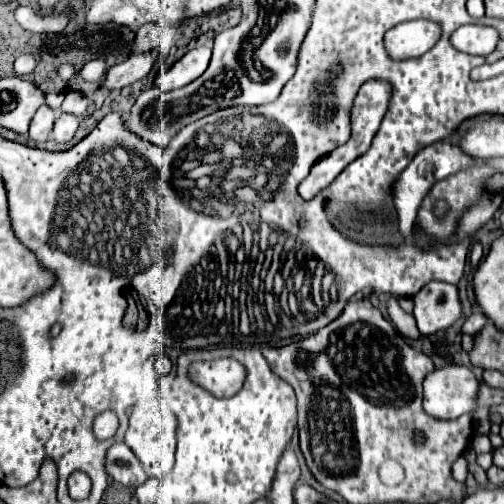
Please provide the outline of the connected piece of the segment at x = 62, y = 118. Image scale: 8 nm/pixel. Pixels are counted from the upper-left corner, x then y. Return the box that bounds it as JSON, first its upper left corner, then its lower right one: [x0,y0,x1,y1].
[52,114,80,142]

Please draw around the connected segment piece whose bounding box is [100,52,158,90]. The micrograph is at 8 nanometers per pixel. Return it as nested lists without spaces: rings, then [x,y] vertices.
[[[158,52],[132,54],[126,62],[108,68],[100,88],[104,88],[104,90],[120,90],[124,86],[130,86],[130,84],[142,80],[152,70],[156,58],[158,58]]]

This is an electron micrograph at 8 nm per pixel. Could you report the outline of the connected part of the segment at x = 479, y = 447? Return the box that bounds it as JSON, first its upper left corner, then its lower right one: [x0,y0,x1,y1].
[472,434,492,454]

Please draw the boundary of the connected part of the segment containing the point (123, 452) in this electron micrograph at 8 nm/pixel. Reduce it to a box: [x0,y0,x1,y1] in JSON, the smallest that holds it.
[104,444,148,488]

